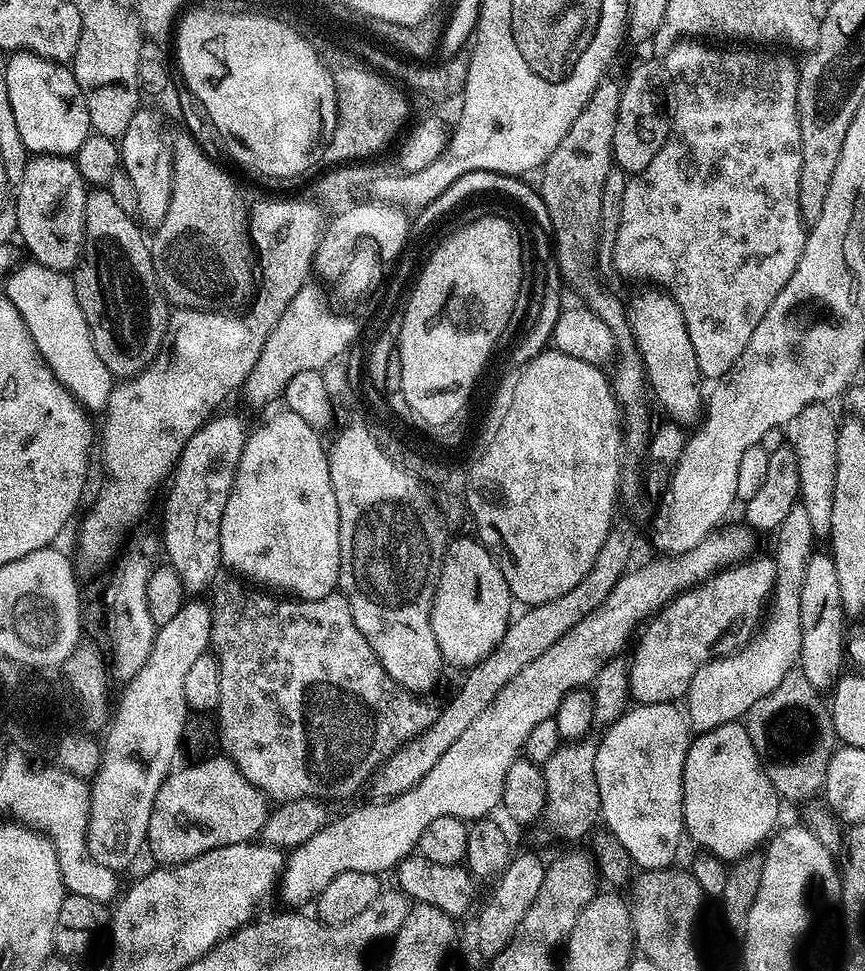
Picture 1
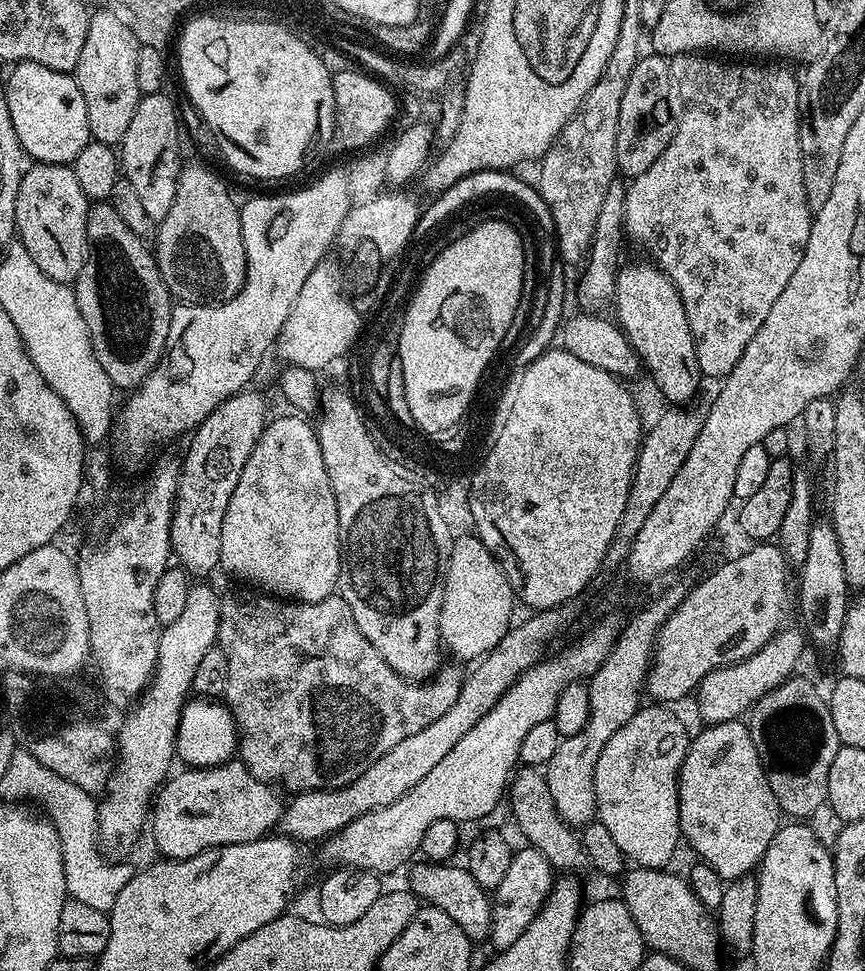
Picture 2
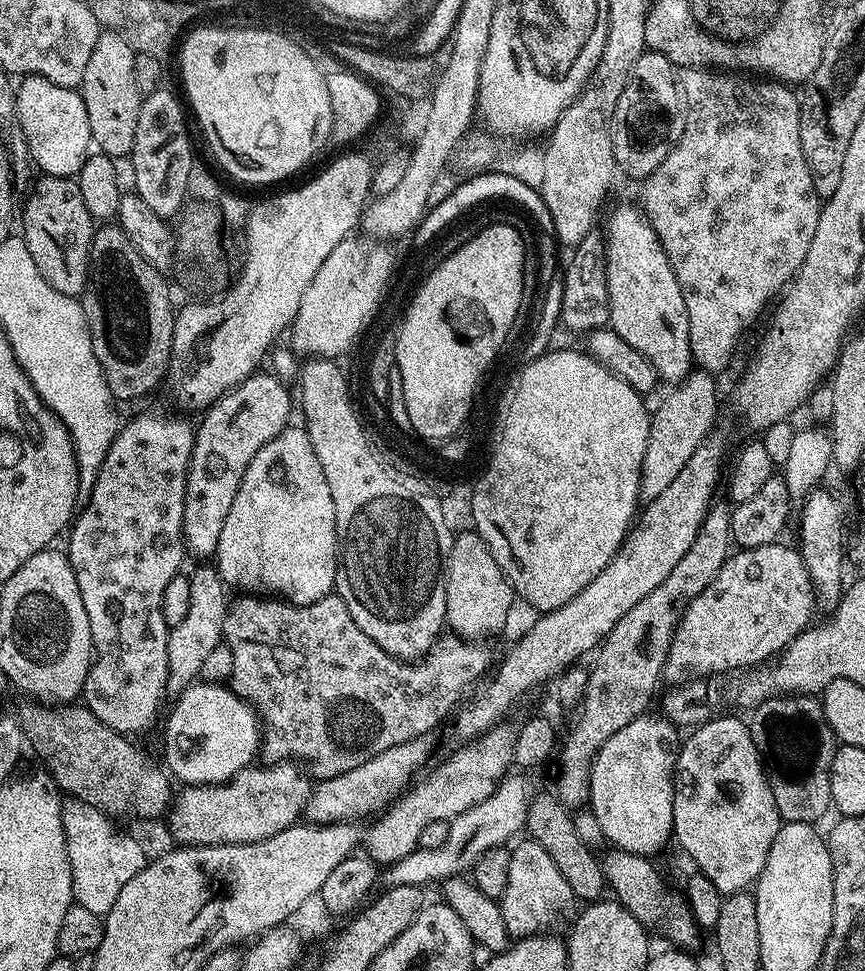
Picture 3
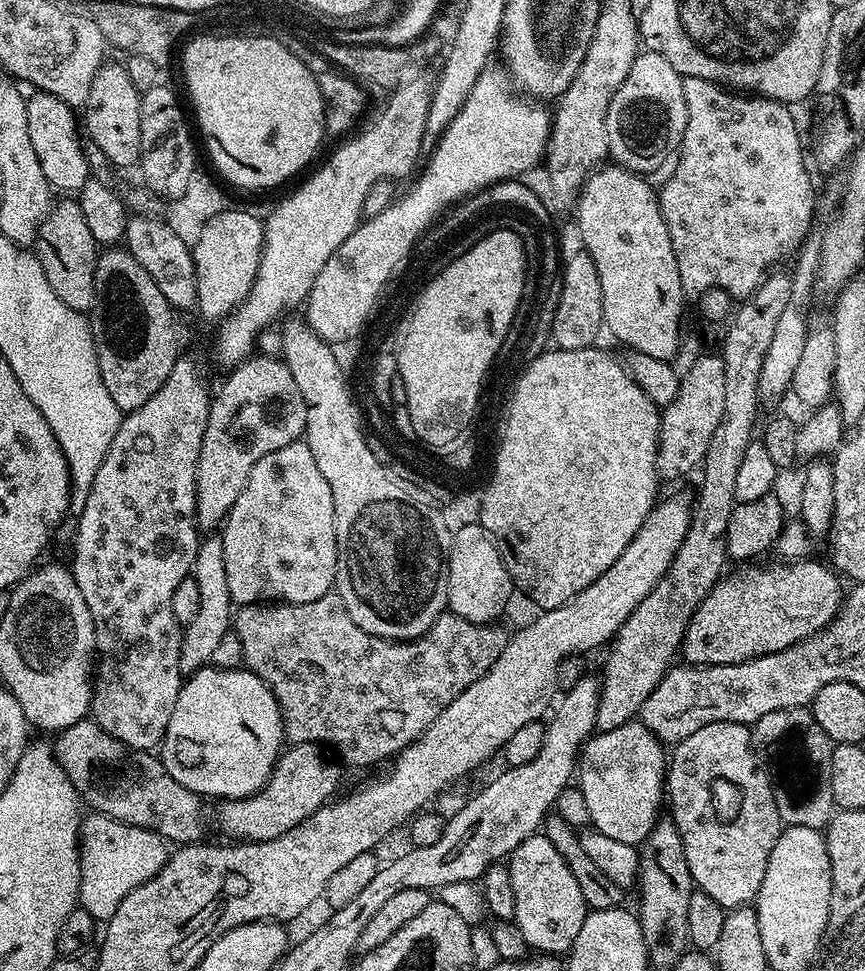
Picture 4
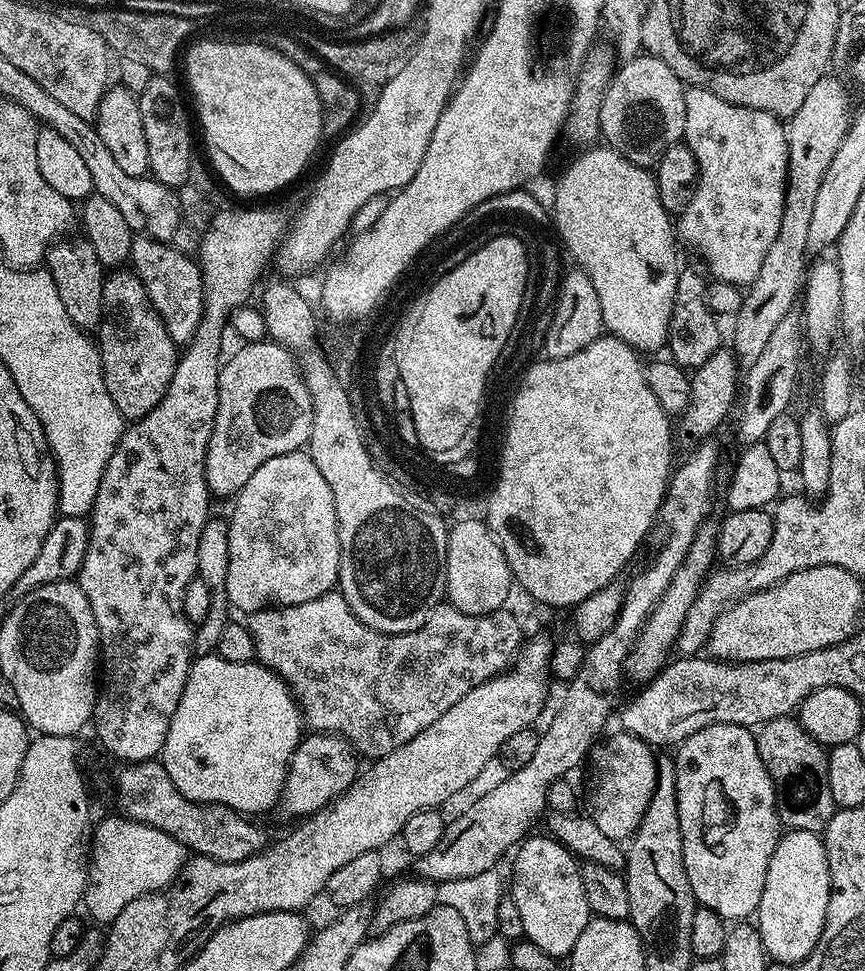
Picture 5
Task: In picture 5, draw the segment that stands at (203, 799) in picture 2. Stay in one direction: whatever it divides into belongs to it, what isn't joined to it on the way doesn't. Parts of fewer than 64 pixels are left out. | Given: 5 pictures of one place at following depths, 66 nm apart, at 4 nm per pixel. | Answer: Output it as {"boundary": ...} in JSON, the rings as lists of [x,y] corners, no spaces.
{"boundary":[[[312,732],[305,735],[288,765],[288,777],[284,779],[279,807],[284,807],[292,816],[300,816],[296,818],[307,818],[318,809],[326,807],[356,781],[356,760],[358,761],[356,749],[343,736],[330,732]]]}

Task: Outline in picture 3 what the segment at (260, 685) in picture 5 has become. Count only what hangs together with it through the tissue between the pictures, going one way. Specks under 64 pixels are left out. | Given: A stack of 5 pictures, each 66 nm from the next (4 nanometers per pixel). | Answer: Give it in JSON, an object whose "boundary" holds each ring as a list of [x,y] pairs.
{"boundary":[[[193,682],[175,700],[176,705],[164,724],[164,756],[168,759],[167,767],[171,775],[177,781],[180,779],[181,785],[227,784],[255,761],[252,759],[258,756],[262,748],[262,724],[256,715],[256,709],[247,700],[237,696],[231,687],[223,683]]]}

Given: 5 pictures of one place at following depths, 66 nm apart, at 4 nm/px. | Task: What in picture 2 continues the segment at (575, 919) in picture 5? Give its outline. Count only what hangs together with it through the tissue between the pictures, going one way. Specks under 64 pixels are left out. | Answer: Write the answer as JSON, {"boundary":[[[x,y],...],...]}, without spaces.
{"boundary":[[[531,846],[517,847],[510,858],[510,867],[502,882],[494,889],[492,900],[492,919],[490,921],[490,941],[493,949],[503,950],[514,946],[518,942],[518,934],[530,926],[530,922],[538,914],[538,910],[544,904],[552,890],[554,869],[552,863],[547,860],[538,849]]]}

